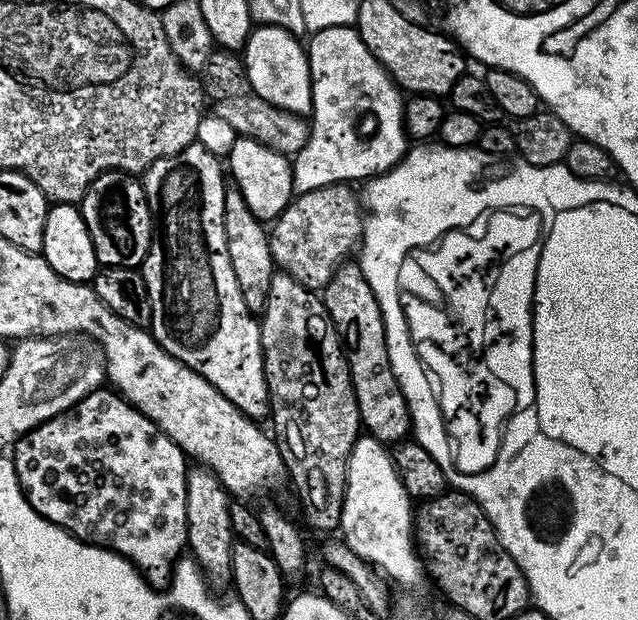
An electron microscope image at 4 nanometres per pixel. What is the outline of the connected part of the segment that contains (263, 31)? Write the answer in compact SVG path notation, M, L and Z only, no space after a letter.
M254 26L243 48L243 58L252 94L294 117L305 117L313 110L313 90L309 57L302 40L287 29Z

